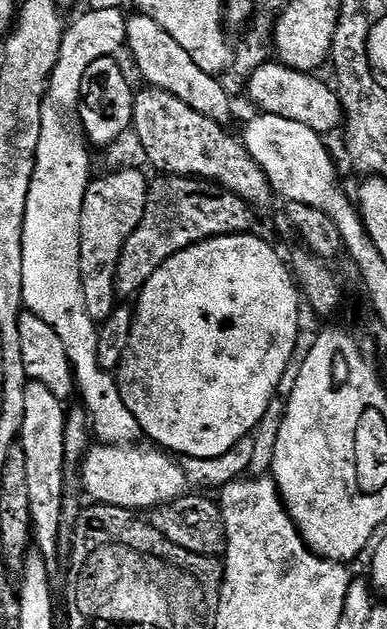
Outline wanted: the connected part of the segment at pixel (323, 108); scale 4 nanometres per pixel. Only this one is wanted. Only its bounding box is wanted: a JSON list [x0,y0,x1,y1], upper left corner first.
[248,61,344,136]

